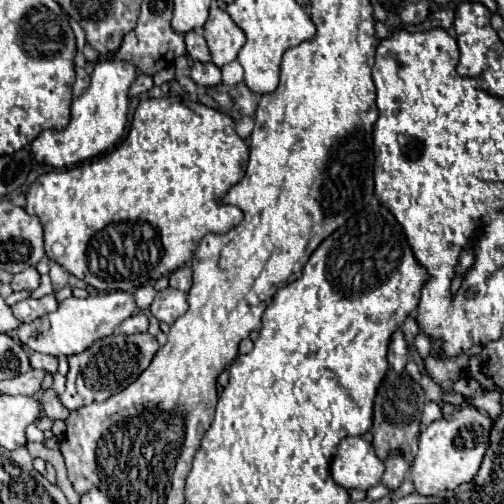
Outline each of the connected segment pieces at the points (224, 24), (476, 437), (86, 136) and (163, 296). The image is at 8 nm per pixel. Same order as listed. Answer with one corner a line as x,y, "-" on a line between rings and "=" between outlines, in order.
211,9
209,19
203,27
205,41
211,51
211,61
217,67
223,67
237,59
239,49
243,47
243,31
233,23
225,9
=
471,405
457,407
453,415
433,421
427,429
421,431
419,449
411,465
411,481
419,495
437,495
445,489
457,489
461,483
473,481
483,455
489,447
489,435
495,419
483,415
=
103,61
97,63
91,73
89,89
77,97
71,105
71,123
57,131
47,129
43,131
33,143
31,153
43,159
43,163
53,167
71,167
81,161
93,159
109,149
113,149
121,141
127,123
127,107
129,107
129,87
137,77
137,69
131,61
=
167,287
167,289
157,293
157,297
151,303
149,311
159,321
165,321
165,323
171,325
175,319
179,319
187,311
187,295
183,291
179,291
179,289

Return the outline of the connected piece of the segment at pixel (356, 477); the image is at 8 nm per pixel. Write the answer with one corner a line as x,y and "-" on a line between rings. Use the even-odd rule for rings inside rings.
345,437
339,443
339,451
331,463
331,475
335,483
345,489
369,489
381,483
385,471
383,461
375,455
375,449
363,437

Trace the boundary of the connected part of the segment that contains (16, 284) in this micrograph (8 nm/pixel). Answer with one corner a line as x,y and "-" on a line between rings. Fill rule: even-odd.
29,267
17,275
13,275
13,281
11,281
11,289
13,291
35,291
39,287
39,273
35,267

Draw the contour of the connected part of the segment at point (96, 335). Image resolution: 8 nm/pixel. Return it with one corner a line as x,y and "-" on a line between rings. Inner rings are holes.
113,291
113,293
97,293
87,299
65,299
61,301
59,309
43,315
31,323
21,323
15,331
17,341
21,341
29,351
53,355
53,357
71,357
75,353
85,351
91,347
97,339
107,337
119,327
127,317
135,313
135,297
125,291

